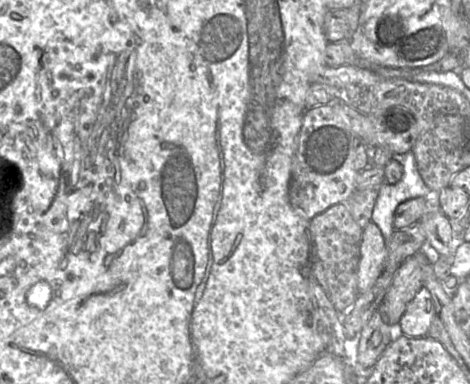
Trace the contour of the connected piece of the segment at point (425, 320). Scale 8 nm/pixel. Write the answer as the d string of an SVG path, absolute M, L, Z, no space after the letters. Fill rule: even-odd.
M422 287L409 302L396 328L396 334L412 338L428 335L435 316L435 306L430 292Z

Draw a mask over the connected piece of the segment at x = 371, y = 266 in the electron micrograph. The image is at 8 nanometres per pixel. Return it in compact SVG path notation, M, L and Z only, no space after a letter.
M373 222L363 228L357 281L359 295L368 292L384 271L386 242L380 228Z

